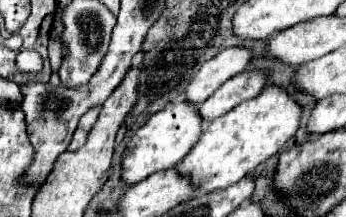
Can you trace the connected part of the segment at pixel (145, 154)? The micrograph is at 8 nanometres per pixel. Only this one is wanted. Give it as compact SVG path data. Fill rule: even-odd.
M185 101L155 113L141 129L135 131L135 135L127 143L127 149L125 149L123 161L121 161L121 181L125 185L135 185L135 183L147 179L151 173L173 169L175 165L179 165L181 159L197 143L197 139L203 131L203 125L205 125L205 121L201 119L199 109Z

